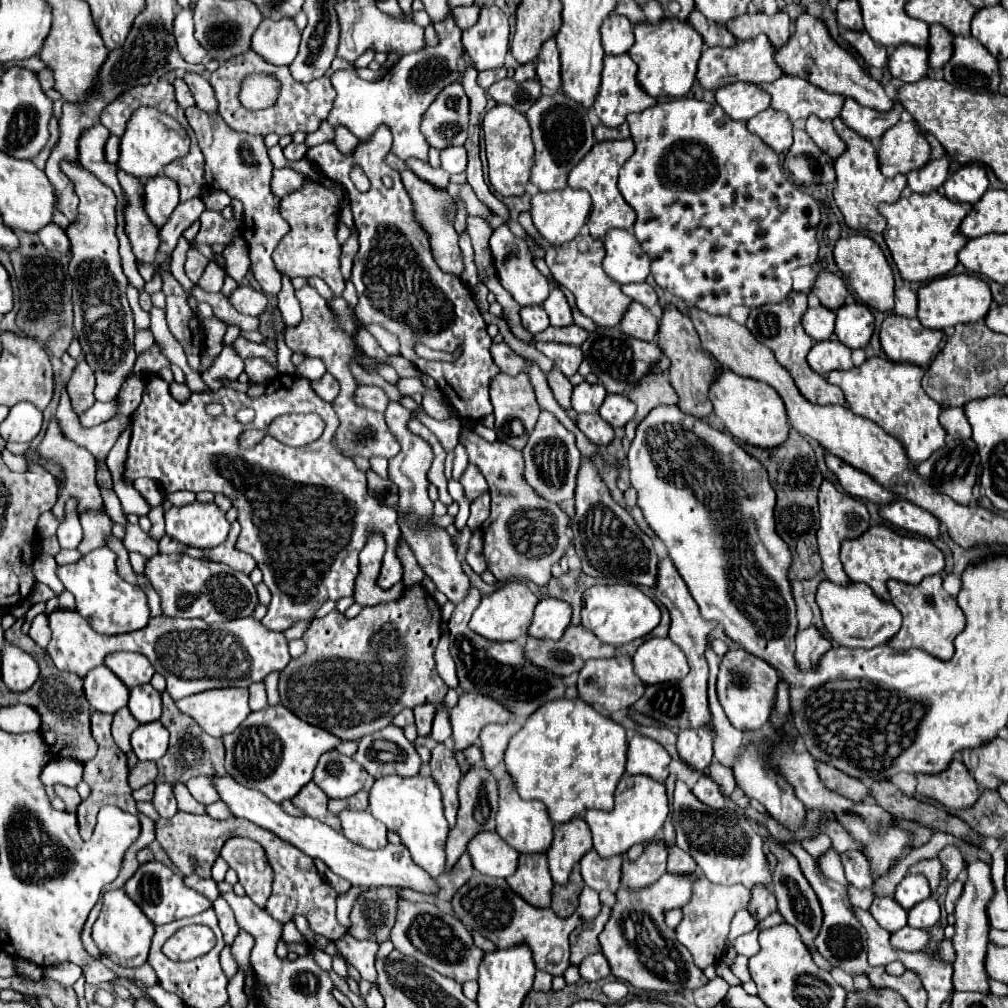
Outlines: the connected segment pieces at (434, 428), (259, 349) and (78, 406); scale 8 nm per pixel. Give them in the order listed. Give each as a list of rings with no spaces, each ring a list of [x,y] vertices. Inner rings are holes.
[[[424,409],[417,410],[415,416],[437,436],[447,452],[453,450],[459,443],[461,423],[456,417],[451,416],[445,421],[438,421],[428,416]]]
[[[239,336],[233,346],[237,348],[237,352],[239,352],[239,356],[243,360],[247,360],[247,358],[263,358],[271,366],[277,366],[277,354],[273,350],[269,350],[265,344],[255,344],[255,342],[249,342],[243,336]]]
[[[81,358],[77,362],[77,368],[75,368],[71,380],[67,382],[67,394],[71,398],[71,406],[77,416],[81,416],[85,410],[89,410],[95,404],[93,388],[95,388],[93,370],[87,366],[85,358]]]

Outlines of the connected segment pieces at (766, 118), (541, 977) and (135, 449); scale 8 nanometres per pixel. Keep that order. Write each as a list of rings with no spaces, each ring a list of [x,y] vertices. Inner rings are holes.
[[[767,108],[753,116],[747,122],[747,128],[749,132],[757,134],[767,146],[771,146],[777,154],[787,152],[793,144],[793,126],[789,122],[789,116],[773,108]]]
[[[537,972],[535,974],[535,982],[533,982],[533,990],[549,992],[551,990],[551,976],[547,972]]]
[[[279,374],[275,380],[267,386],[265,394],[261,398],[251,400],[247,394],[237,392],[233,388],[221,388],[217,392],[205,390],[205,392],[193,392],[187,402],[177,402],[169,394],[169,384],[163,378],[147,380],[143,400],[139,408],[131,416],[133,428],[131,428],[131,444],[129,444],[129,456],[127,456],[127,470],[125,478],[137,480],[141,476],[155,478],[165,494],[177,492],[177,490],[189,490],[189,492],[223,492],[231,498],[233,506],[239,510],[239,524],[241,534],[237,538],[237,548],[241,552],[247,552],[255,558],[257,568],[263,572],[263,582],[271,590],[271,604],[261,620],[265,628],[275,632],[285,632],[295,622],[305,620],[313,616],[315,610],[321,608],[327,600],[339,600],[343,596],[353,596],[355,578],[359,574],[359,560],[357,554],[363,550],[367,540],[373,534],[381,534],[387,550],[383,556],[377,584],[383,590],[389,590],[403,578],[403,566],[395,554],[401,530],[397,526],[395,508],[387,508],[381,504],[379,498],[371,496],[367,492],[367,478],[365,472],[361,472],[351,458],[343,456],[335,444],[333,434],[339,428],[337,414],[329,402],[323,402],[311,388],[311,382],[301,376],[285,376]],[[219,402],[223,406],[221,416],[209,416],[205,406]],[[251,406],[255,410],[255,420],[251,424],[241,424],[237,420],[237,410]],[[315,412],[325,422],[325,432],[319,440],[303,446],[303,448],[291,448],[275,440],[273,436],[265,436],[263,442],[251,450],[243,450],[237,444],[237,438],[247,428],[267,428],[273,418],[281,414],[309,414]]]

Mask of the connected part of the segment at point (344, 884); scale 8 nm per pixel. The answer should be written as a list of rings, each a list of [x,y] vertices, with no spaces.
[[[313,860],[315,862],[315,866],[317,866],[317,872],[337,890],[337,894],[343,894],[343,892],[347,892],[349,888],[351,888],[351,884],[347,882],[347,880],[343,880],[341,876],[337,876],[337,874],[333,874],[321,860]]]

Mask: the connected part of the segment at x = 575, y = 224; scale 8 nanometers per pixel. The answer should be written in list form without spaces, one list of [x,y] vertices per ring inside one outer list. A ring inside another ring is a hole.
[[[563,188],[557,192],[537,192],[531,198],[531,216],[533,216],[533,224],[539,230],[539,234],[553,246],[565,244],[569,240],[573,240],[581,228],[587,224],[587,216],[591,212],[592,200],[591,196],[583,190],[573,190],[573,188]]]

